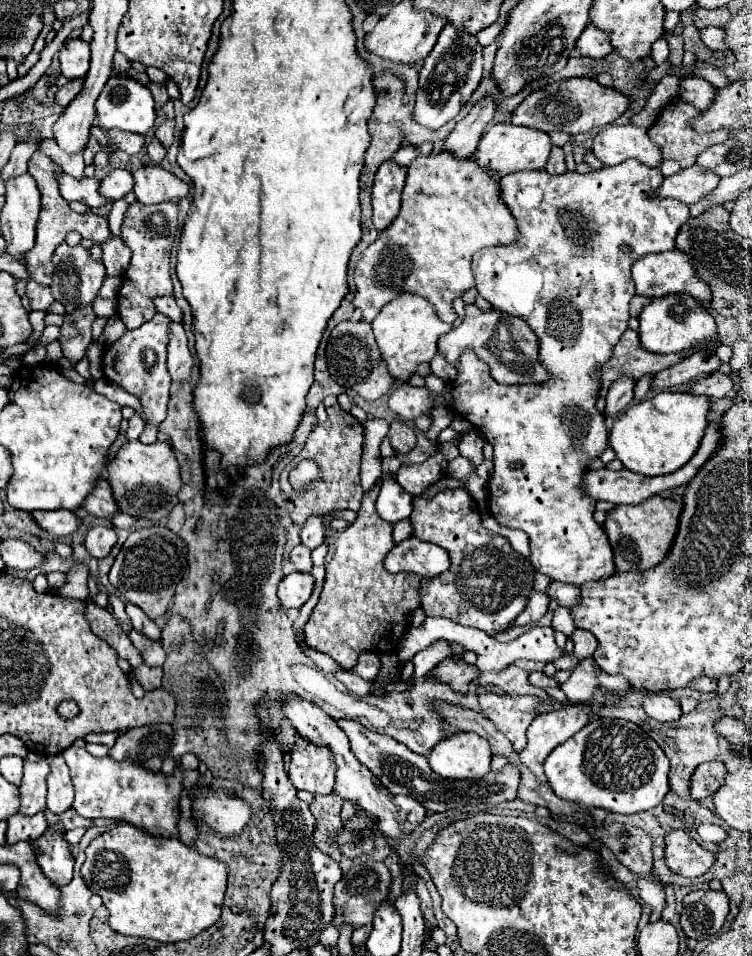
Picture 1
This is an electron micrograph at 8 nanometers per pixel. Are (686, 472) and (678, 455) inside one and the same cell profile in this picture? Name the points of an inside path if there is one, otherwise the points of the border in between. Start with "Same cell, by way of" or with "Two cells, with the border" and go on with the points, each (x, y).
Two cells, with the border (625, 468), (639, 475), (649, 477), (663, 476), (678, 471), (691, 460), (691, 457), (699, 449), (711, 419)

